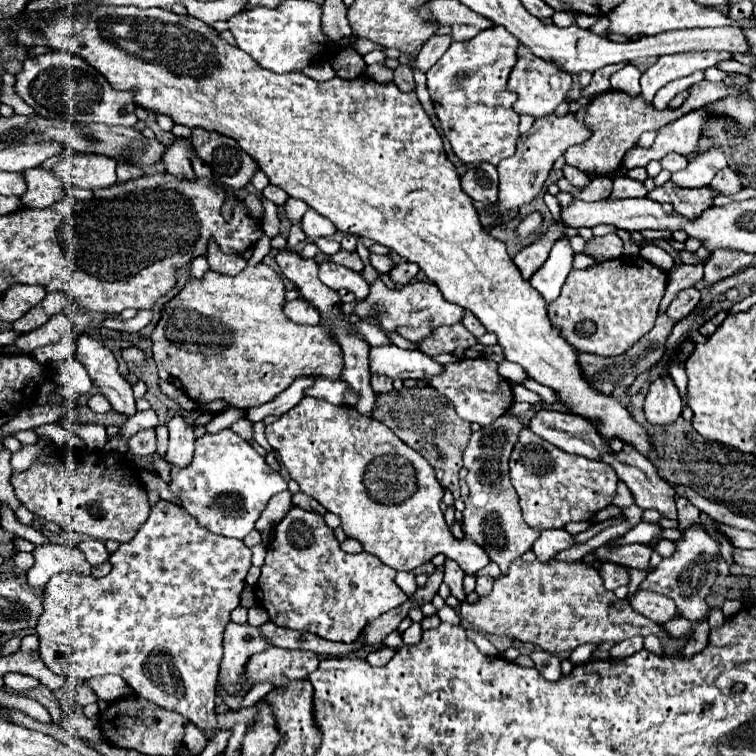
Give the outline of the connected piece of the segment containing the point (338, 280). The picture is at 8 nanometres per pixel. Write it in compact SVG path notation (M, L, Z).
M333 262L319 264L319 278L325 286L329 286L333 290L339 290L339 288L351 290L357 296L357 300L363 300L369 294L369 286L359 272L353 272L345 266L339 266Z

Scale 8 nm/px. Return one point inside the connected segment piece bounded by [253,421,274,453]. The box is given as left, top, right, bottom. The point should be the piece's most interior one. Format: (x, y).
(258, 428)

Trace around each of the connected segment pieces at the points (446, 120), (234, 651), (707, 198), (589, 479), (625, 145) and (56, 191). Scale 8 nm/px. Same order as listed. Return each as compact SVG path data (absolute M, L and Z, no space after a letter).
M491 26L479 32L471 40L451 42L449 50L441 56L441 60L427 70L427 90L435 104L441 130L445 132L445 138L451 142L455 156L465 164L491 162L497 166L503 158L509 158L515 154L515 140L519 136L517 132L519 114L513 110L515 94L505 92L505 86L507 86L509 72L517 62L517 48L519 48L519 40L507 28Z
M229 622L225 626L225 638L223 638L223 662L221 662L221 674L219 684L225 686L225 690L237 692L243 688L243 672L245 672L245 660L249 660L251 654L265 650L271 646L259 632L259 628L251 624L235 624Z
M665 182L647 194L655 202L671 202L675 212L685 218L697 218L705 208L713 206L713 190L705 188L677 188L673 182Z
M529 428L519 434L511 460L511 484L519 494L525 522L537 530L565 528L569 522L589 522L599 510L607 508L617 492L617 474L603 460L591 460L579 454L563 452L545 442Z
M701 80L697 84L693 84L689 88L689 96L687 100L679 106L679 108L665 108L665 110L657 110L651 102L645 102L645 98L639 96L629 96L621 90L607 90L603 94L599 94L585 116L585 124L591 130L591 136L583 142L583 144L575 144L565 152L565 162L579 168L581 172L587 174L595 174L595 176L613 176L621 170L623 166L623 156L637 146L639 136L647 130L659 130L663 126L667 126L669 122L675 122L677 118L681 118L683 114L695 110L695 108L703 108L719 98L723 98L725 94L729 94L733 90L727 90L721 82L707 82Z
M29 168L23 172L23 176L27 182L27 192L21 196L21 204L27 208L43 210L67 194L65 186L51 170Z

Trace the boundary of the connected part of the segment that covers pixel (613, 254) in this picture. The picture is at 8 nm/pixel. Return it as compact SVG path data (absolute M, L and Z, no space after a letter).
M607 234L607 236L593 236L585 244L585 252L595 258L595 262L603 260L613 260L623 256L623 240L617 234Z

